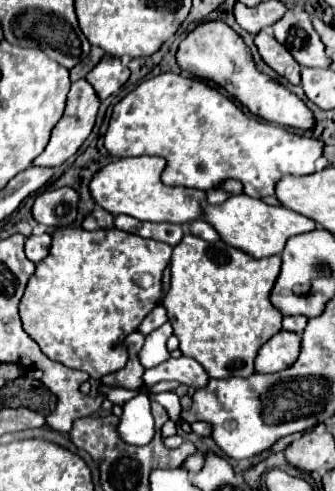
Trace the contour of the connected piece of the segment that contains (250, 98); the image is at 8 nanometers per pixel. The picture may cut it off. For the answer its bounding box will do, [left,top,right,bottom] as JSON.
[177,21,315,133]

